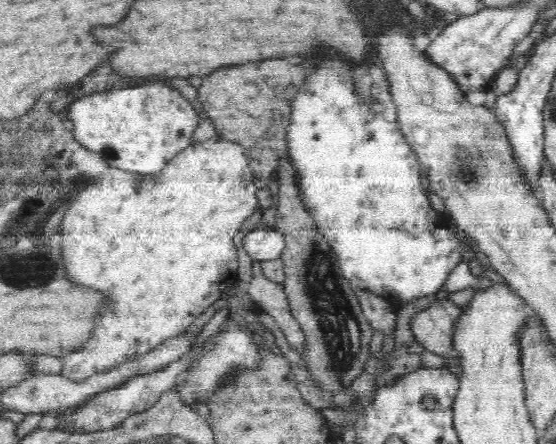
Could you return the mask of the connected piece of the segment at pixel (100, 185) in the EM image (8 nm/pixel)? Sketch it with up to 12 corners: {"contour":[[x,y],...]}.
{"contour":[[218,133],[65,210],[67,270],[111,294],[79,381],[185,330],[258,212]]}

